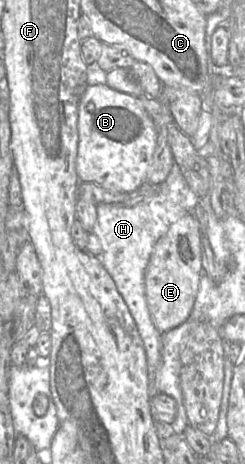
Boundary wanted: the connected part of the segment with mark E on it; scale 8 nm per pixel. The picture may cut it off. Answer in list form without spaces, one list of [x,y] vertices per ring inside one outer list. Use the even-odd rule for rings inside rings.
[[[187,213],[172,224],[154,246],[145,269],[145,296],[151,320],[162,334],[178,327],[190,316],[203,273],[198,221]]]

